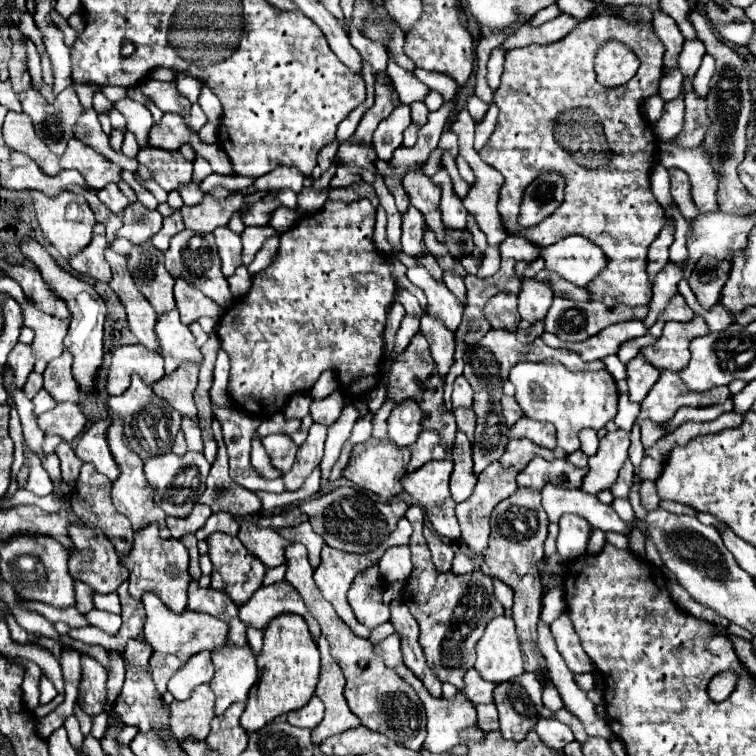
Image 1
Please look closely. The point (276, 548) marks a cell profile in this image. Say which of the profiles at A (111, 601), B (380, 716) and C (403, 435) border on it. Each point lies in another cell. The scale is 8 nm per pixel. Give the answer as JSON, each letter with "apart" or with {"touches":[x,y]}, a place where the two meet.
{"A":"apart","B":{"touches":[285,554]},"C":"apart"}

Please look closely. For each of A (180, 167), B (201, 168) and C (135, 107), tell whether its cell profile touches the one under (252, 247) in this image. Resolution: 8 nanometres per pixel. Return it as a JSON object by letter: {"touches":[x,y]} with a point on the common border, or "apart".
{"A":"apart","B":"apart","C":"apart"}

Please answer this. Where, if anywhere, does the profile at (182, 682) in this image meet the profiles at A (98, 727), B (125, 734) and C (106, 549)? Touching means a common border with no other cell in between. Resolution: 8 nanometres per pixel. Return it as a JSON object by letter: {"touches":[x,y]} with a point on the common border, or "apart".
{"A":"apart","B":"apart","C":"apart"}

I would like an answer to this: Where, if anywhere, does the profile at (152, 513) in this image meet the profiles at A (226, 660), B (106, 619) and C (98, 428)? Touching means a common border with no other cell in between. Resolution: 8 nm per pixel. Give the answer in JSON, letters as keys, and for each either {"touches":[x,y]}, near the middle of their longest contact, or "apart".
{"A":"apart","B":"apart","C":{"touches":[110,447]}}

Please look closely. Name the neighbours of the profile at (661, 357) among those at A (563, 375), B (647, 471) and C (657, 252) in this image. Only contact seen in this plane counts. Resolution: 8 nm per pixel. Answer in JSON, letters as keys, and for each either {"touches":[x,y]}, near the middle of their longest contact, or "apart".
{"A":"apart","B":"apart","C":"apart"}

